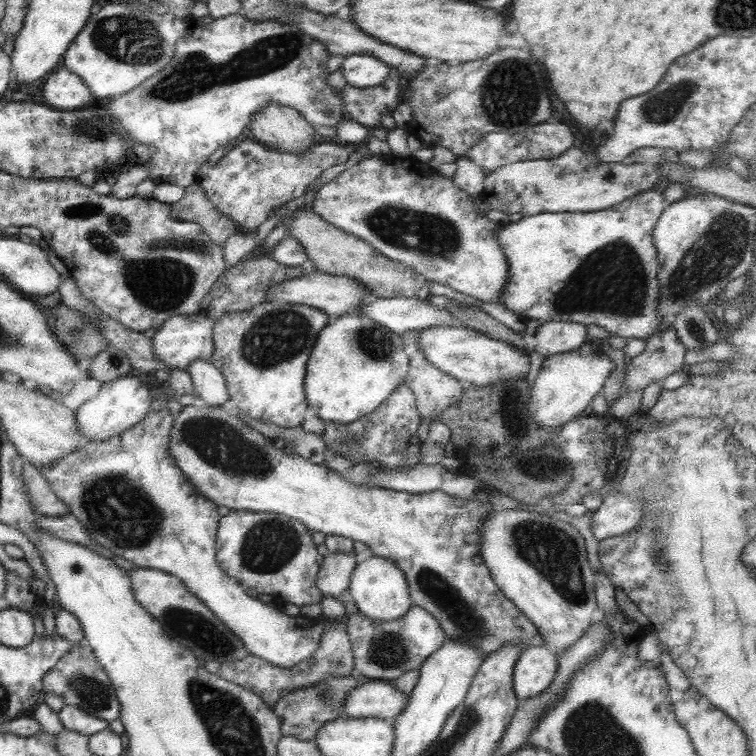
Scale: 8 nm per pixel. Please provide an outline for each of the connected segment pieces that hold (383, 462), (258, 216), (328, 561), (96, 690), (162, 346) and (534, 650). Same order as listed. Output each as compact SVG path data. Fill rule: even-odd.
M406 383L399 384L370 414L361 419L354 420L352 425L325 423L322 434L328 449L336 449L336 454L344 453L346 458L355 462L372 462L378 464L382 469L392 467L412 466L420 462L422 454L421 441L416 432L422 424L422 418L416 410L415 396ZM358 437L362 440L360 445L356 444Z
M242 137L237 143L230 146L226 155L216 165L210 167L205 164L199 174L197 174L196 183L204 190L210 202L222 214L229 216L245 233L254 236L258 226L271 216L273 211L277 210L282 204L286 204L289 200L298 198L306 193L312 182L320 178L320 174L324 170L331 166L336 166L336 164L344 164L351 152L350 148L331 143L317 144L304 155L287 154L269 150L256 141Z
M336 552L324 557L316 580L322 596L340 598L346 594L356 566L355 554Z
M85 641L81 642L81 646L72 647L62 655L56 666L44 675L43 687L44 694L52 691L64 698L65 705L79 706L96 718L110 723L119 717L121 708L113 684Z
M202 312L171 316L156 329L154 336L150 338L152 349L156 357L164 361L168 367L188 370L188 365L196 359L210 361L214 350L212 328L214 328L214 321Z
M544 645L523 649L513 672L513 689L517 698L530 698L552 684L558 672L557 654Z

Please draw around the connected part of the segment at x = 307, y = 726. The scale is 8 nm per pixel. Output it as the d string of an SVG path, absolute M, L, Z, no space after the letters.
M351 673L350 676L326 676L318 684L310 684L307 688L298 688L298 690L280 696L280 700L276 702L272 711L275 711L275 715L280 719L282 736L295 736L300 740L314 741L318 730L322 728L322 724L345 716L346 697L363 680L364 678L357 673Z

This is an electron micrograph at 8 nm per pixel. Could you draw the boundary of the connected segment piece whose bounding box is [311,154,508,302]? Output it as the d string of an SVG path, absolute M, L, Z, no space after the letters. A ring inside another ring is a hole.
M373 154L366 156L357 162L357 164L341 172L332 181L322 185L314 196L311 210L312 212L316 212L318 216L322 216L322 220L334 224L336 228L340 228L340 230L344 230L365 240L375 251L382 254L382 256L406 264L406 266L414 269L414 272L418 272L425 280L431 283L444 284L444 286L448 286L456 292L478 298L484 302L499 302L500 295L503 295L503 289L508 279L508 262L506 262L506 256L504 256L504 252L502 252L499 246L499 240L494 236L494 231L498 229L494 227L496 222L491 222L490 219L482 214L479 210L477 199L462 191L461 188L456 187L450 177L439 176L436 168L430 168L426 162L420 162L416 158L396 158L392 154L390 156L376 156Z

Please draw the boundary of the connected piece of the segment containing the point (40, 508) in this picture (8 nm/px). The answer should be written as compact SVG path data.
M26 463L23 466L22 479L29 500L39 516L59 518L70 514L67 505L50 489L50 484L40 469Z

